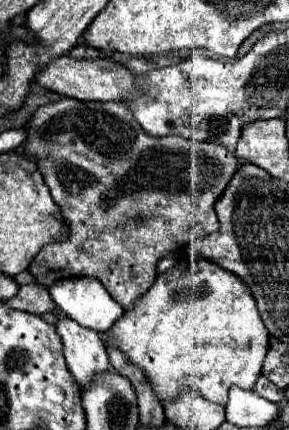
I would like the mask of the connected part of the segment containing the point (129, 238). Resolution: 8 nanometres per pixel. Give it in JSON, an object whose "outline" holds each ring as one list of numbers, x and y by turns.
{"outline":[[60,98,54,104,38,108,34,118,26,124,26,132,28,132,28,138,24,142,24,152,34,156,34,158,38,156,38,160,40,160,38,168,40,168,40,172,42,172,42,176,44,176,44,180,46,180,50,192,52,192,52,198,58,202,58,206,62,210,62,216,70,222,70,236,62,242,44,246,36,254,36,258,32,260,28,270,36,276,36,282,42,284,42,286,52,286,56,280,70,278,70,276,98,278,106,286,110,296,118,304,122,304,126,310,134,304,136,298,140,298,154,284,158,260,168,256,170,252,174,252,178,248,178,238,186,238,186,244,188,244,192,240,192,232,194,232,194,240,196,240,196,238,206,238,208,234,212,234,220,228,216,212,214,212,214,204,216,204,218,196,222,196,222,192,226,190,226,184,230,182,230,176,234,176,234,172,238,172,238,168,242,166,242,162,230,150,222,148,222,144,214,144,210,140,204,140,204,142,186,140,182,136,162,136,162,138,158,138,158,136,146,134,142,130,142,126,134,120,130,108,124,102,80,102,80,100,72,100,72,98]]}

